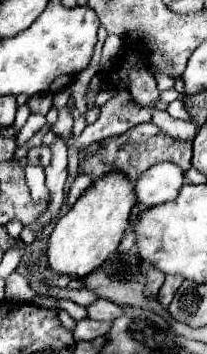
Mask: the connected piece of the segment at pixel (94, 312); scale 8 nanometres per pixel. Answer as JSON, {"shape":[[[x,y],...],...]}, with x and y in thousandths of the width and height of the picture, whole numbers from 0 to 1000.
{"shape":[[[473,845],[425,867],[425,895],[464,907],[551,907],[560,895],[580,895],[580,884],[599,884],[589,867],[512,845]]]}

